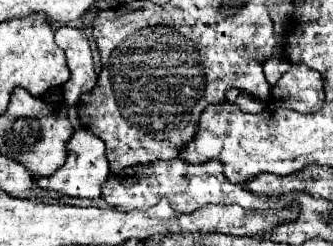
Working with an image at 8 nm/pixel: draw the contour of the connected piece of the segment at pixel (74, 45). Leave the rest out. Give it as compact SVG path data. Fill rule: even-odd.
M63 25L55 31L55 43L65 51L71 69L71 79L63 85L63 101L79 101L79 97L91 91L97 83L85 31Z

